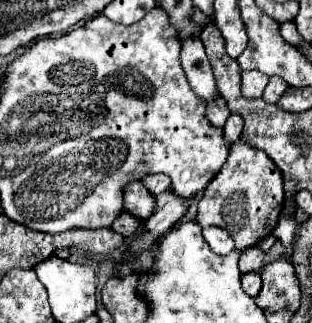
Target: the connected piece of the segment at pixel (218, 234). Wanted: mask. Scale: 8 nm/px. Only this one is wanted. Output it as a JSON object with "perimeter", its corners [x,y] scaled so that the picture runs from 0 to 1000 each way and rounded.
{"perimeter":[[[673,700],[673,706],[654,706],[647,712],[660,749],[673,755],[673,774],[699,793],[724,793],[731,780],[750,774],[750,749],[737,737],[731,718],[718,718],[712,706],[692,706],[692,700]]]}

